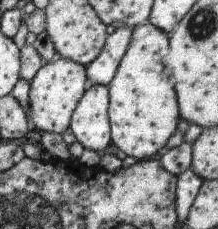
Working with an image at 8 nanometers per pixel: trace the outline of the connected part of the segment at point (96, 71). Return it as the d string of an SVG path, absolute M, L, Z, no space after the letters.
M134 27L116 28L114 33L106 38L98 57L86 66L89 84L109 85L128 51L133 29Z

